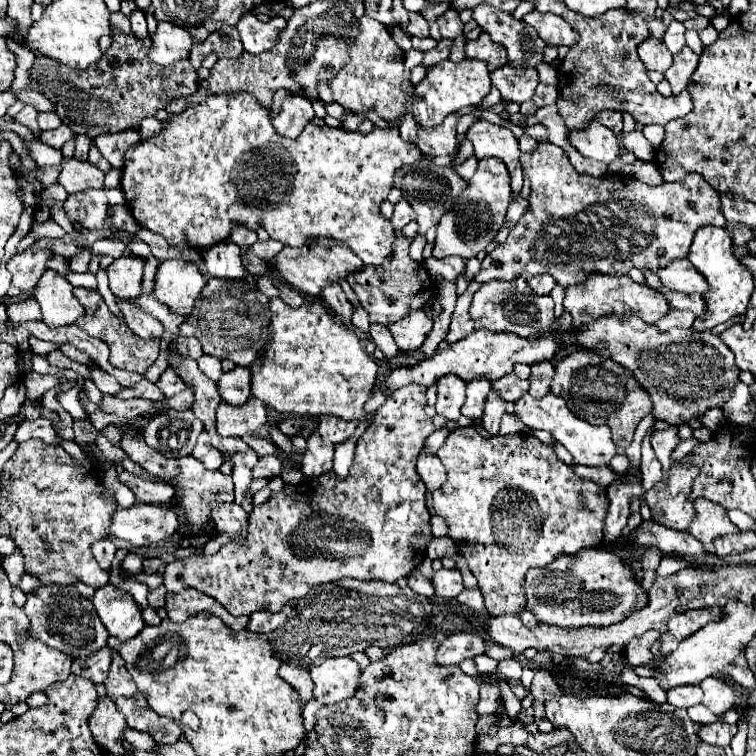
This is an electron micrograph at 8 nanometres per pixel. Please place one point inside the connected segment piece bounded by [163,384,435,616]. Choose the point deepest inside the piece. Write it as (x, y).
(373, 524)

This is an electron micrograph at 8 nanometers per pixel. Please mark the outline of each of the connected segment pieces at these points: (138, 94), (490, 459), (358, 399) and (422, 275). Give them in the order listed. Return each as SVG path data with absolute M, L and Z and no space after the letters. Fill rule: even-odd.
M123 12L111 14L109 24L113 28L113 44L89 68L69 68L41 54L35 56L35 62L29 68L29 88L45 94L55 104L55 114L65 126L75 134L85 134L89 138L99 136L101 132L139 130L141 120L155 116L157 110L165 108L167 100L189 96L197 90L197 74L189 60L179 60L171 66L149 64L149 38L135 36L129 18Z
M465 426L465 428L457 428L449 434L447 442L437 450L437 456L439 460L443 462L445 470L447 470L447 482L435 490L431 494L431 504L433 504L433 510L445 518L445 522L449 524L449 538L457 542L457 550L465 556L467 560L467 566L469 570L473 572L473 576L477 578L479 582L479 588L485 596L485 606L489 610L489 614L493 616L499 616L499 614L509 614L509 612L515 612L515 614L521 614L525 612L525 606L527 606L527 598L525 598L525 590L523 590L523 582L525 582L525 574L529 568L541 568L541 566L547 566L551 564L559 554L577 554L581 548L591 548L591 546L599 546L601 542L601 536L603 536L603 520L605 520L605 514L607 514L607 508L609 508L609 498L607 498L607 488L601 488L597 486L593 480L585 480L585 478L579 478L567 464L563 464L557 454L553 452L551 446L539 442L535 436L529 436L529 434L509 434L509 436L491 436L491 438L483 438L473 426ZM579 490L587 490L587 502L585 498L581 496Z
M271 298L271 312L277 332L271 332L269 344L251 366L251 394L279 414L363 418L365 402L375 388L377 364L361 346L355 330L339 324L321 302L291 308L281 298Z
M409 222L405 228L395 232L393 242L393 254L381 268L363 268L359 272L347 274L347 282L353 288L353 292L359 298L359 304L369 312L369 320L377 324L393 324L407 316L413 310L421 310L425 306L431 306L431 302L437 296L437 284L431 278L431 274L409 256L409 244L413 242L417 234L417 224Z

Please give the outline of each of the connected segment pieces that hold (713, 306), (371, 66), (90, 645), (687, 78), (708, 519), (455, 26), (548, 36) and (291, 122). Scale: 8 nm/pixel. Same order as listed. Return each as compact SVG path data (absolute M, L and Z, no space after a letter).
M705 226L705 228L699 228L693 238L687 258L695 266L695 270L703 274L703 278L709 284L709 290L701 294L705 300L705 312L703 316L697 316L695 324L691 326L693 330L711 330L717 324L743 314L749 304L749 296L753 294L753 276L749 276L747 268L741 268L741 262L733 256L731 246L733 242L725 234L725 228Z
M363 16L359 22L359 32L349 44L347 52L349 62L333 80L329 80L333 100L349 110L377 108L377 114L387 122L401 118L407 112L407 94L403 94L399 88L403 80L403 50L391 38L389 30L381 22Z
M49 584L49 586L37 586L31 594L27 594L27 602L23 606L31 626L29 634L31 638L65 652L69 656L89 656L103 648L107 644L109 632L101 624L93 604L89 598L83 598L73 584L61 586L61 584Z
M687 46L673 56L671 68L665 72L665 80L671 84L673 94L679 94L687 88L687 84L691 82L691 74L697 68L697 62L699 62L699 56L691 52L691 48Z
M695 500L693 502L695 508L695 518L693 522L687 526L687 534L697 538L705 552L713 554L713 540L717 536L725 536L725 534L733 534L733 532L741 532L729 518L727 518L727 510L721 508L719 504L713 504L709 500Z
M447 10L439 20L437 20L439 28L441 28L441 36L443 38L457 38L463 32L463 22L459 18L459 12Z
M529 12L523 16L523 22L531 24L533 28L537 28L539 36L549 44L549 46L571 46L579 40L579 34L571 28L571 24L567 20L563 20L557 14L551 12Z
M287 96L281 104L281 110L277 116L271 118L273 128L281 132L287 138L297 138L301 134L301 128L309 124L313 118L313 102L309 102L303 96Z

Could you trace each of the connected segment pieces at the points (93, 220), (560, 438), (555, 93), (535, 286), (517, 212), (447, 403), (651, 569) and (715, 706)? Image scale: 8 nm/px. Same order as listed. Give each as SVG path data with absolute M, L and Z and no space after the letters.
M83 190L69 194L63 204L71 222L81 222L87 230L95 230L103 226L107 206L109 202L105 190Z
M525 392L517 402L515 402L515 414L519 420L523 420L525 426L533 430L547 430L553 434L557 442L561 442L579 464L585 466L603 466L609 464L611 458L615 456L615 444L611 440L611 432L605 426L593 426L581 418L577 418L561 400L559 396L547 394L543 398L533 398L529 392Z
M539 84L537 90L535 90L535 96L533 96L533 102L537 106L547 106L547 104L555 104L559 98L559 90L557 86L547 86L547 84Z
M541 274L541 276L535 276L535 278L529 280L529 286L535 294L549 294L555 288L555 284L557 282L549 274Z
M513 198L513 200L511 200L511 206L509 206L509 212L507 212L507 222L515 224L515 222L525 214L527 204L529 204L529 202L523 200L523 198Z
M441 376L437 380L437 414L447 420L457 420L461 416L461 404L465 402L465 382L455 376Z
M647 546L645 548L645 554L643 554L643 588L649 590L653 578L655 578L655 568L659 566L659 560L661 560L661 550L657 546Z
M705 678L701 684L703 700L701 704L707 706L713 714L723 714L735 704L735 690L729 682L721 678Z

